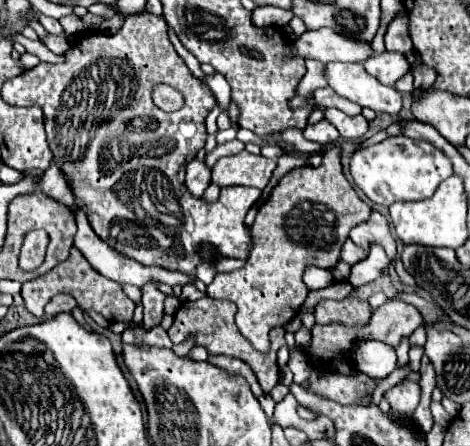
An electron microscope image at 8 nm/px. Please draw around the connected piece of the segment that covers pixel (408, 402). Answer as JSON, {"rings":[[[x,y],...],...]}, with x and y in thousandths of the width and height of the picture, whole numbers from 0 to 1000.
{"rings":[[[855,852],[838,870],[817,879],[817,897],[830,901],[830,915],[838,924],[860,928],[860,933],[877,933],[894,906],[894,883],[898,883],[898,874],[894,874],[889,857]]]}

